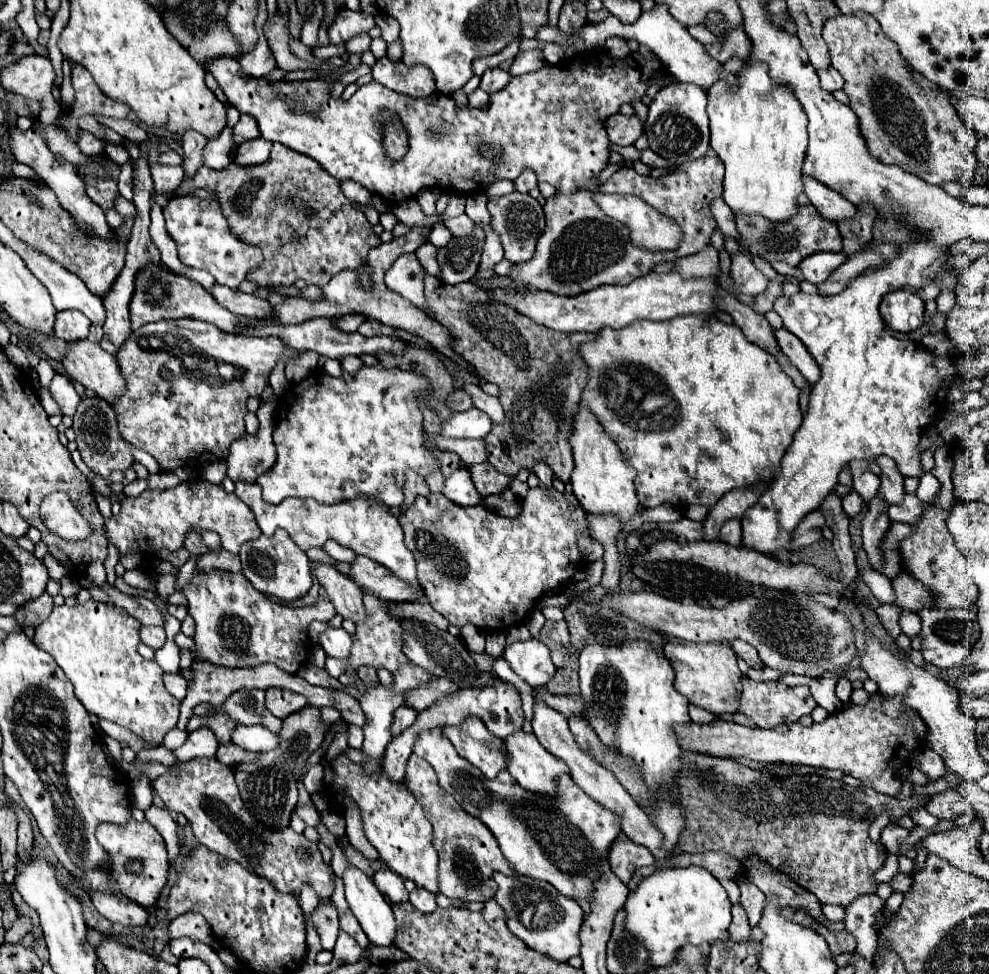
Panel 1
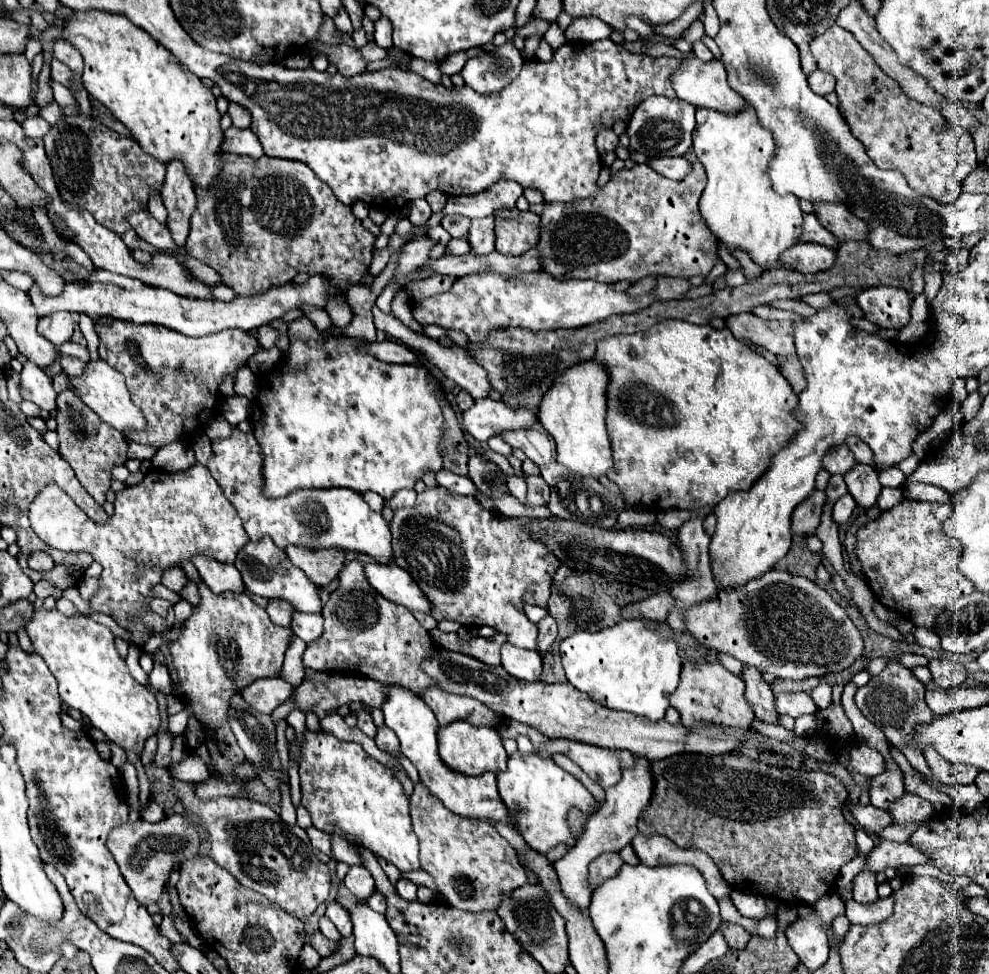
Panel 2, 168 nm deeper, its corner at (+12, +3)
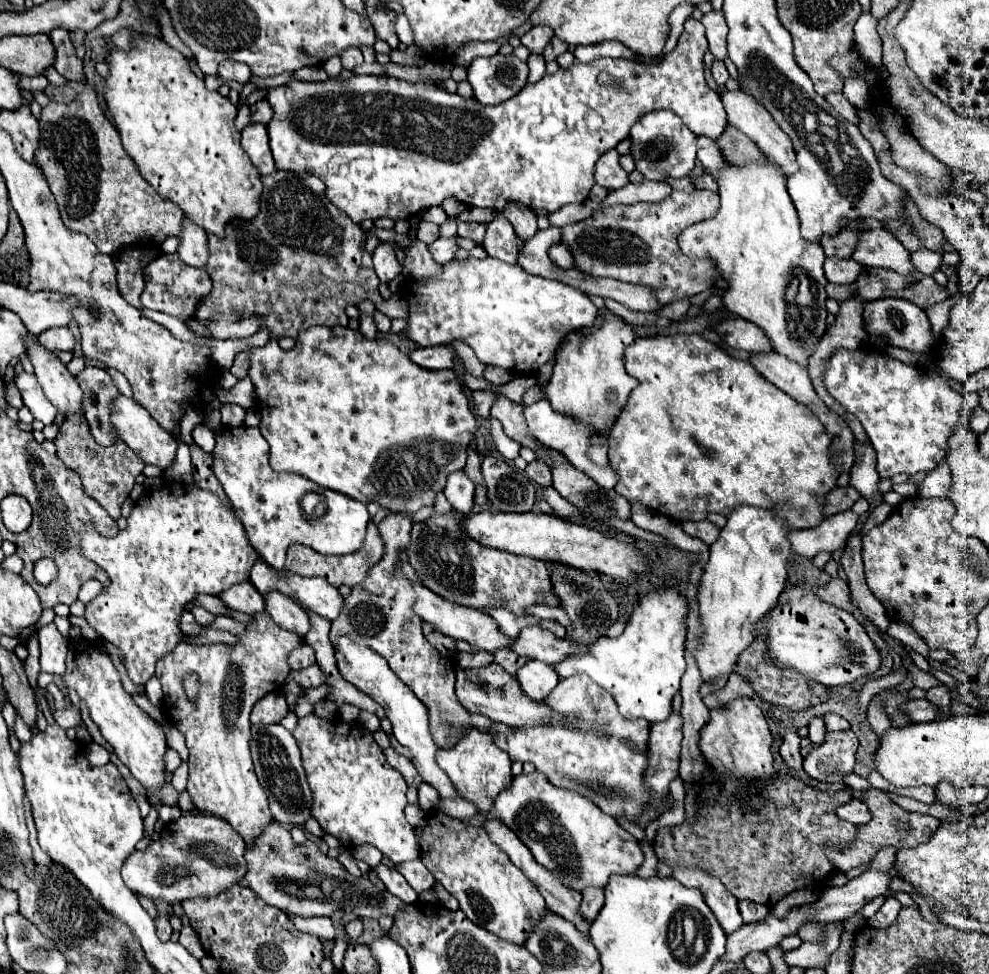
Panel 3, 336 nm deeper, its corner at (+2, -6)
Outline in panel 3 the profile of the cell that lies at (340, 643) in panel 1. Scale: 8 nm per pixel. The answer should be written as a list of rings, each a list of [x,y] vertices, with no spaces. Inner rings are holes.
[[[267,592],[265,598],[265,612],[275,620],[277,626],[283,630],[297,632],[299,636],[305,636],[311,628],[309,616],[301,606],[297,606],[289,596],[283,596],[281,592]]]

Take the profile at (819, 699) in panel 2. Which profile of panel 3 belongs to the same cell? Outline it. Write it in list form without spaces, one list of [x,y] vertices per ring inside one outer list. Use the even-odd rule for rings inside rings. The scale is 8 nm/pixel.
[[[825,714],[823,720],[825,720],[827,730],[847,730],[847,728],[851,728],[851,724],[839,714]]]

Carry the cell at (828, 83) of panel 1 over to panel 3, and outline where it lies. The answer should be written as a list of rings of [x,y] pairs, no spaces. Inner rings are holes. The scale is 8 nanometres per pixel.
[[[829,94],[825,96],[827,102],[849,122],[853,122],[855,126],[859,126],[859,116],[857,116],[857,108],[843,96],[843,94]]]

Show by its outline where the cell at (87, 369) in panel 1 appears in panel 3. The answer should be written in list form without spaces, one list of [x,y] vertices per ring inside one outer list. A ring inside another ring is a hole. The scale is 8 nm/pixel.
[[[119,396],[113,406],[111,406],[111,422],[115,424],[121,440],[145,462],[145,464],[153,464],[161,470],[167,470],[173,460],[175,460],[175,450],[177,450],[177,440],[173,438],[173,434],[169,434],[167,430],[163,430],[151,416],[149,412],[137,404],[135,400],[131,398],[125,398],[125,396]]]

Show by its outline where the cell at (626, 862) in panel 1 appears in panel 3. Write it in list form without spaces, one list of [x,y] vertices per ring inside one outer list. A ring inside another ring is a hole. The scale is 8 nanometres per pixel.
[[[587,888],[583,890],[583,900],[579,906],[579,912],[585,920],[595,920],[599,910],[603,908],[603,890],[599,888]]]

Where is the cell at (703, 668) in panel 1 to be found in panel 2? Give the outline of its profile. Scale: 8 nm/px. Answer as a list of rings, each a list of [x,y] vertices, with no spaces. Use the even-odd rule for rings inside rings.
[[[685,661],[683,671],[681,671],[681,683],[679,683],[677,691],[669,695],[669,701],[681,713],[681,723],[687,727],[697,721],[709,721],[709,723],[725,723],[731,727],[749,729],[755,715],[753,715],[753,709],[747,703],[743,691],[745,691],[743,679],[733,675],[731,671],[727,671],[719,661],[713,661],[713,663]]]

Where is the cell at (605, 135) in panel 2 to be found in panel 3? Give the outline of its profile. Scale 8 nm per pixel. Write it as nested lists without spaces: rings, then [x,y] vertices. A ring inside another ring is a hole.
[[[615,150],[605,152],[595,164],[595,182],[607,190],[617,190],[627,184],[627,172],[619,166],[619,154]]]

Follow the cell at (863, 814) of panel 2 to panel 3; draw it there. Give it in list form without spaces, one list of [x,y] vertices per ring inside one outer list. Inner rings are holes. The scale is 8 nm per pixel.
[[[851,798],[847,804],[841,804],[841,806],[835,810],[835,814],[837,814],[839,818],[851,822],[851,824],[865,824],[865,822],[871,820],[871,814],[869,814],[867,806],[865,806],[861,800],[857,800],[857,798]]]

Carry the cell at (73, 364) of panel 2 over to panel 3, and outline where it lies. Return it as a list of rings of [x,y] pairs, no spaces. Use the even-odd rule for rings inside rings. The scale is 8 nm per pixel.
[[[87,366],[77,376],[77,382],[83,390],[85,418],[93,438],[101,446],[115,444],[119,440],[119,434],[115,426],[111,426],[111,404],[115,402],[115,396],[119,396],[119,390],[113,378],[99,366]]]

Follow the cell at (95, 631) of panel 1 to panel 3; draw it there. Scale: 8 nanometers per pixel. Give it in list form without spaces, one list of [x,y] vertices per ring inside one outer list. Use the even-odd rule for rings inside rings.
[[[83,640],[71,642],[71,654],[67,654],[67,670],[63,674],[63,684],[73,688],[79,698],[87,704],[91,712],[91,720],[99,726],[103,738],[113,746],[119,760],[131,770],[131,774],[143,784],[145,790],[157,792],[163,788],[165,780],[165,734],[161,726],[151,720],[125,692],[117,670],[113,668],[107,656],[101,656],[91,644]]]

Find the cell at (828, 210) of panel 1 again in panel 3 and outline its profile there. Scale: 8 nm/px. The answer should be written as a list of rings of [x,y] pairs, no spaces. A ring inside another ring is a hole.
[[[885,228],[865,230],[861,234],[861,242],[853,252],[853,260],[863,266],[889,268],[899,274],[915,272],[911,262],[911,254],[907,248]]]

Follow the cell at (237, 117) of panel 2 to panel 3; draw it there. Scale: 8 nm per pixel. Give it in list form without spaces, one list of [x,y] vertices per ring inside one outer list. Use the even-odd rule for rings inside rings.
[[[267,100],[255,102],[255,104],[251,106],[251,112],[253,112],[251,122],[263,122],[263,124],[267,124],[267,122],[273,118],[273,108],[267,104]]]

